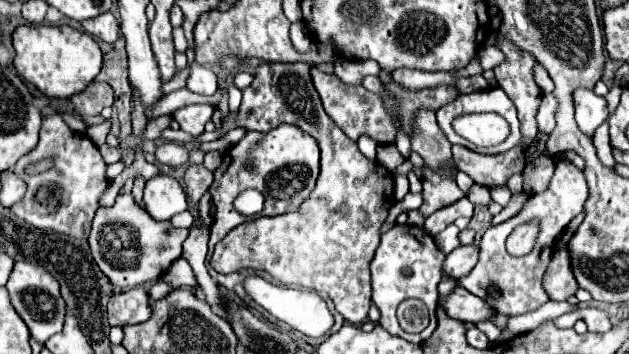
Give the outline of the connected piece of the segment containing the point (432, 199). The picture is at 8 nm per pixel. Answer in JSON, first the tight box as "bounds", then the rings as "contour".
{"bounds":[420,168,466,218],"contour":[[[424,168],[424,178],[422,178],[424,190],[424,202],[420,206],[420,214],[424,218],[428,218],[430,214],[434,214],[436,210],[450,206],[454,202],[458,202],[460,198],[464,198],[466,194],[458,188],[458,184],[454,180],[448,180],[444,176],[438,176],[436,172],[432,172],[430,168]]]}

